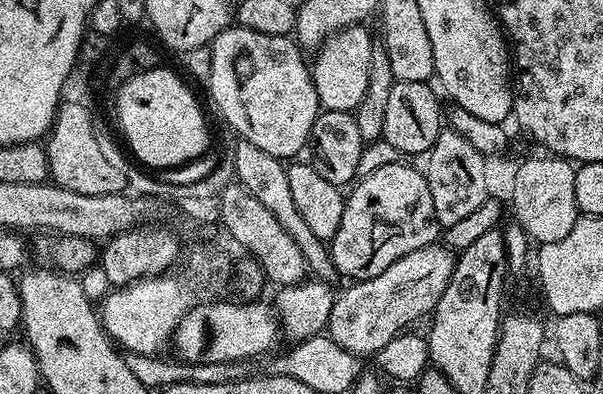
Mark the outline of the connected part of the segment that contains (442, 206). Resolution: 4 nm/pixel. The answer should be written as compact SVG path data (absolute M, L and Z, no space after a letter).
M446 127L441 130L426 162L428 165L425 165L424 172L430 185L434 215L442 229L462 221L490 197L485 156L478 153L474 145L470 145L470 141L466 141L452 128Z

